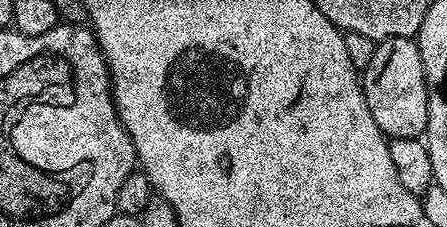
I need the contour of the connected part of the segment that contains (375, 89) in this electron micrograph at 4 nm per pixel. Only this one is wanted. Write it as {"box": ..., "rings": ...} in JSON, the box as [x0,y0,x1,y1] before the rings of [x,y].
{"box":[361,38,428,139],"rings":[[[389,38],[375,45],[372,61],[368,68],[361,71],[364,100],[368,100],[368,112],[372,112],[372,120],[382,129],[387,139],[422,138],[428,124],[428,88],[424,76],[424,64],[420,60],[420,48],[414,38]]]}

